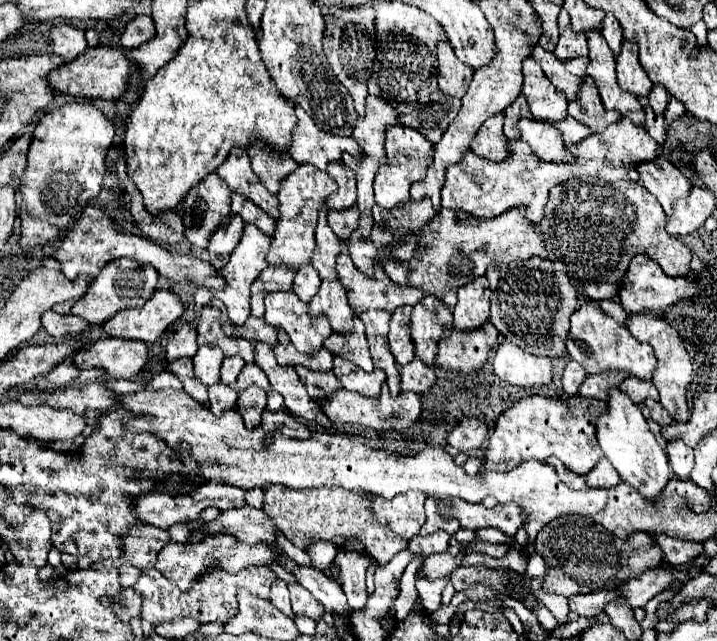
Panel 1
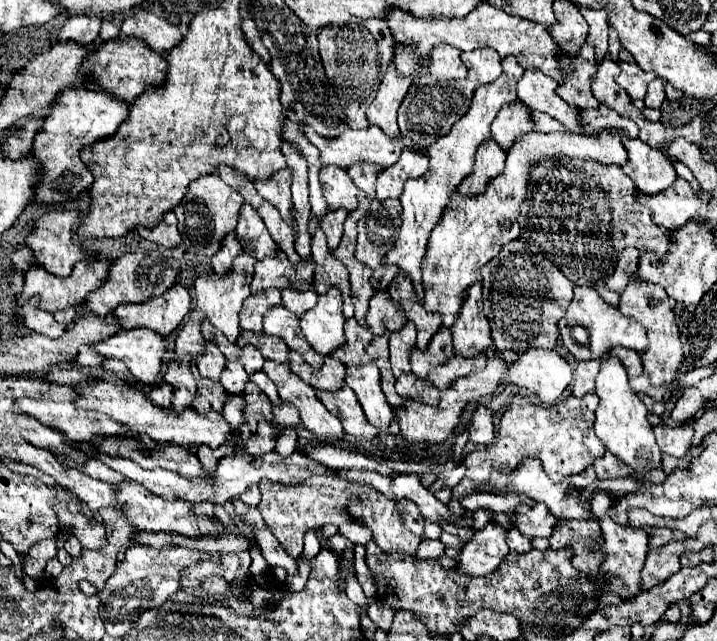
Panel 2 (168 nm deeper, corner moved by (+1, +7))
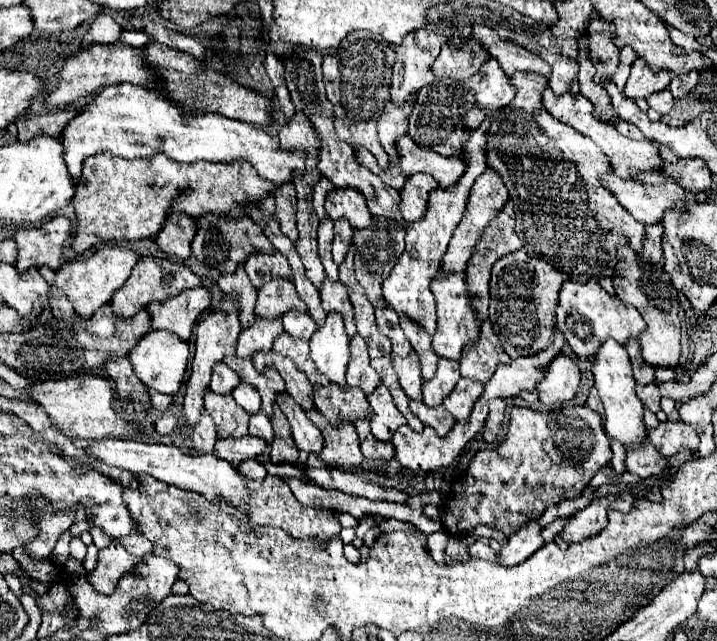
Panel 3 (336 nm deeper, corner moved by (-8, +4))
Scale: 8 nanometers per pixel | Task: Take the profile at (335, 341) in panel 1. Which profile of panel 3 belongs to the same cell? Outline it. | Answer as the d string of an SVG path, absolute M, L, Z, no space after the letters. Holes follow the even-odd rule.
M359 335L351 339L351 361L347 367L347 385L359 387L365 395L371 395L379 385L379 375L371 369L370 357L367 355L367 343Z

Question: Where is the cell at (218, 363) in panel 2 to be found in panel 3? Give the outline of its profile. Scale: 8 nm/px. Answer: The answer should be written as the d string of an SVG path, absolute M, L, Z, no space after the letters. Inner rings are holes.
M217 363L213 367L213 377L211 377L211 391L219 395L231 395L231 391L239 385L239 375L235 375L233 369L229 369L225 363Z

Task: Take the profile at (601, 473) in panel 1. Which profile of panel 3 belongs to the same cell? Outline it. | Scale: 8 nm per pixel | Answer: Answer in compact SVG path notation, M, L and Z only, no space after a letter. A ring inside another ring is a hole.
M647 439L643 447L631 447L631 451L627 451L625 467L629 473L635 473L641 479L647 479L653 475L661 475L667 467L667 459L663 459L657 447Z

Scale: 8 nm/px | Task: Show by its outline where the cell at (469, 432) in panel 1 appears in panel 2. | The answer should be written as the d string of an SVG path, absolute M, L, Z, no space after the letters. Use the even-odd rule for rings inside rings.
M482 405L474 411L474 423L469 428L470 440L476 444L492 444L494 441L494 411Z

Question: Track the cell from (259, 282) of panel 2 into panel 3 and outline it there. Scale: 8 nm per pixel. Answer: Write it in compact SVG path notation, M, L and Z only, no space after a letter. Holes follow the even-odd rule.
M273 279L269 285L263 285L259 289L259 299L255 305L255 315L263 319L275 319L285 315L287 311L299 311L305 313L305 303L297 297L295 285L287 279Z

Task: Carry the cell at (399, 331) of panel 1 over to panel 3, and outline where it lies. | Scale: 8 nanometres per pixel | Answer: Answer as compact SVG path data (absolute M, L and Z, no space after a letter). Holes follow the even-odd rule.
M412 352L407 359L393 355L391 363L393 363L393 369L395 369L397 377L399 377L399 385L405 391L405 395L409 399L413 399L413 401L423 401L421 399L423 380L417 354Z

